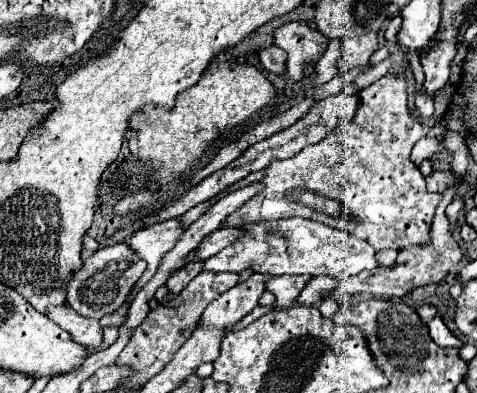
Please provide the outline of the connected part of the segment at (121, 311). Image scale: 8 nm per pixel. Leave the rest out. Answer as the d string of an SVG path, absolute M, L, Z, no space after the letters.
M126 302L124 306L120 306L114 314L104 316L104 318L102 318L102 324L108 324L108 326L110 326L110 324L118 324L118 326L122 326L122 324L124 324L124 320L126 320L126 312L128 312L128 308L126 308L126 306L128 306L128 302Z

